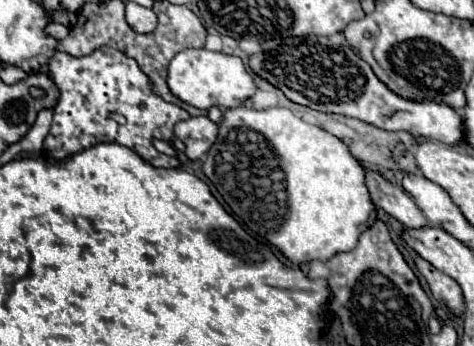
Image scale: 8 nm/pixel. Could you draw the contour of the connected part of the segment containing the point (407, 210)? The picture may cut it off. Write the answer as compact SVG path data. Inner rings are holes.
M365 169L365 183L371 201L377 209L383 209L405 227L423 227L427 223L415 201L401 187L395 187L389 179L385 179L381 173Z

